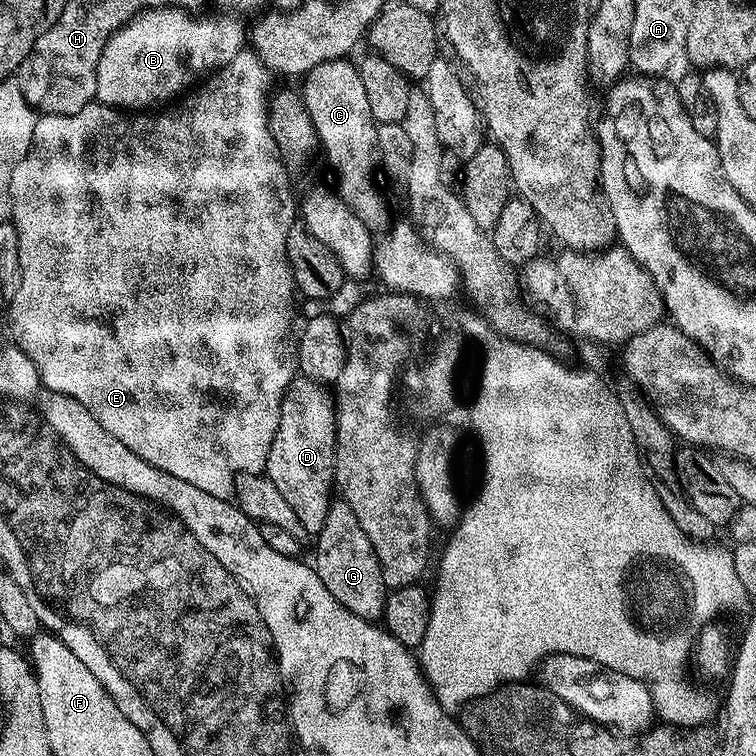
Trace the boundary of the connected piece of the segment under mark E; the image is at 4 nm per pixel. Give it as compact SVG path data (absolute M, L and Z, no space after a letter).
M245 50L239 52L234 58L234 62L230 62L219 72L214 72L207 77L195 89L195 92L197 91L196 96L189 95L187 98L181 99L175 106L169 107L167 110L157 111L155 114L129 114L119 108L110 108L106 104L93 102L87 104L82 110L78 110L78 114L41 115L34 126L32 148L26 154L26 158L22 158L22 162L14 170L8 191L10 223L18 230L18 262L22 266L22 278L10 301L12 309L8 312L8 320L12 323L12 328L10 327L11 339L24 352L26 358L30 358L30 362L34 362L34 366L46 387L58 394L66 394L82 406L86 406L86 410L90 410L90 414L99 422L102 430L106 430L106 434L118 438L118 442L122 442L122 446L126 446L126 450L138 454L138 458L142 458L142 462L150 462L150 466L154 466L174 478L182 478L182 482L190 482L190 486L194 486L197 492L210 494L213 500L231 501L236 491L236 480L239 476L260 474L267 469L270 446L278 434L280 407L285 394L288 393L288 389L292 387L298 376L298 324L296 328L298 289L286 254L286 238L290 234L290 226L297 223L298 204L295 199L292 201L292 192L288 189L289 169L286 167L284 159L280 157L280 150L268 125L268 97L274 88L272 80L274 81L273 73L269 72L255 51Z

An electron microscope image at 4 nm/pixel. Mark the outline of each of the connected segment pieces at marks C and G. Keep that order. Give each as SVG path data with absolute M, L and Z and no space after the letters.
M351 59L331 60L314 66L302 77L302 99L314 122L314 130L320 139L322 156L332 163L336 180L340 183L338 195L358 214L358 219L374 234L383 234L393 223L388 213L384 192L380 189L381 161L378 144L378 125L370 114L370 101L366 98L366 86L362 86L362 74Z
M343 498L333 499L326 514L326 523L322 530L315 533L316 578L326 590L330 590L333 601L346 612L353 612L357 620L376 622L384 614L386 589L378 558L366 530L358 522L354 510L350 510L348 501Z

